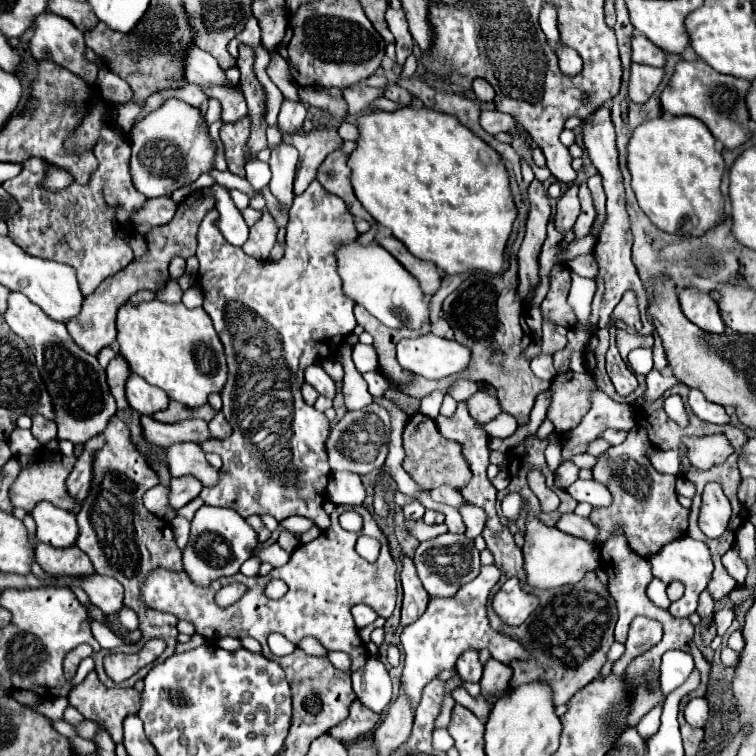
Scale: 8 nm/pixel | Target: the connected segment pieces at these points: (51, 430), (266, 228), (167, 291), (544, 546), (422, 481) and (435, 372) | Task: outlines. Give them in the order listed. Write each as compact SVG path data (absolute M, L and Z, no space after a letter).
M36 414L32 418L32 434L36 436L36 440L40 440L40 444L48 444L50 440L56 440L56 424L54 424L54 420L48 420L48 418Z
M262 212L260 220L250 228L250 238L246 240L242 250L258 260L268 260L270 250L276 244L276 234L278 234L278 226L274 218L268 212Z
M170 280L170 282L166 282L166 286L164 286L162 290L156 292L156 298L158 298L158 300L164 300L164 302L170 302L170 304L180 302L180 298L182 298L182 288L178 286L176 280Z
M528 514L526 526L528 526L528 534L526 534L526 544L522 552L524 552L526 584L530 588L548 590L548 588L558 588L566 584L576 584L580 582L580 578L584 578L586 572L596 570L600 566L600 548L596 544L564 534L558 528L548 528L532 514Z
M420 412L410 416L406 426L404 426L404 450L406 450L404 470L412 476L412 480L422 490L432 490L432 488L438 488L442 484L448 484L448 486L460 490L472 478L468 462L460 454L460 444L456 444L452 440L446 440L438 432L436 422L432 418L420 414Z
M434 334L406 338L398 342L398 362L404 370L428 380L442 380L458 374L470 364L470 348L456 340L446 340Z

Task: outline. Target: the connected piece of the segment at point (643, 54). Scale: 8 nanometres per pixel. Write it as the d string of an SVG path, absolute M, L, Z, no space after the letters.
M634 32L632 60L638 62L638 64L648 64L648 66L664 68L666 66L666 52L660 50L656 44L652 44L644 34Z

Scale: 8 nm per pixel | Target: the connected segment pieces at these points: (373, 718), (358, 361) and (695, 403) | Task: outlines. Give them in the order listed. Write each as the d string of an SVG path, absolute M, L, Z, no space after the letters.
M354 700L350 706L350 714L346 720L342 720L340 724L336 724L336 728L330 728L330 734L338 740L342 740L344 744L354 742L362 736L366 736L376 722L380 720L380 716L376 712L372 712L370 708L364 708L364 704L360 704L360 700Z
M356 344L352 350L352 360L358 368L358 372L368 372L368 370L378 370L378 356L374 346L366 346L366 344Z
M690 390L688 404L690 404L692 412L694 412L700 420L704 420L704 422L710 422L710 424L730 424L730 416L726 416L724 406L708 402L698 390Z

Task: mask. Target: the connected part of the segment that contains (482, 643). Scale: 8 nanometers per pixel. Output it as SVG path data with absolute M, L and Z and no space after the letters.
M482 566L482 572L468 584L464 584L456 596L450 598L434 598L430 596L426 612L412 624L408 624L402 634L402 648L404 648L404 674L402 674L402 686L408 698L412 700L412 708L418 706L422 688L436 678L442 670L452 670L456 660L466 650L490 650L492 658L500 660L502 664L510 664L512 660L528 660L528 652L524 652L524 646L496 630L490 628L488 616L486 616L486 598L492 590L492 586L500 580L502 572L498 566Z

